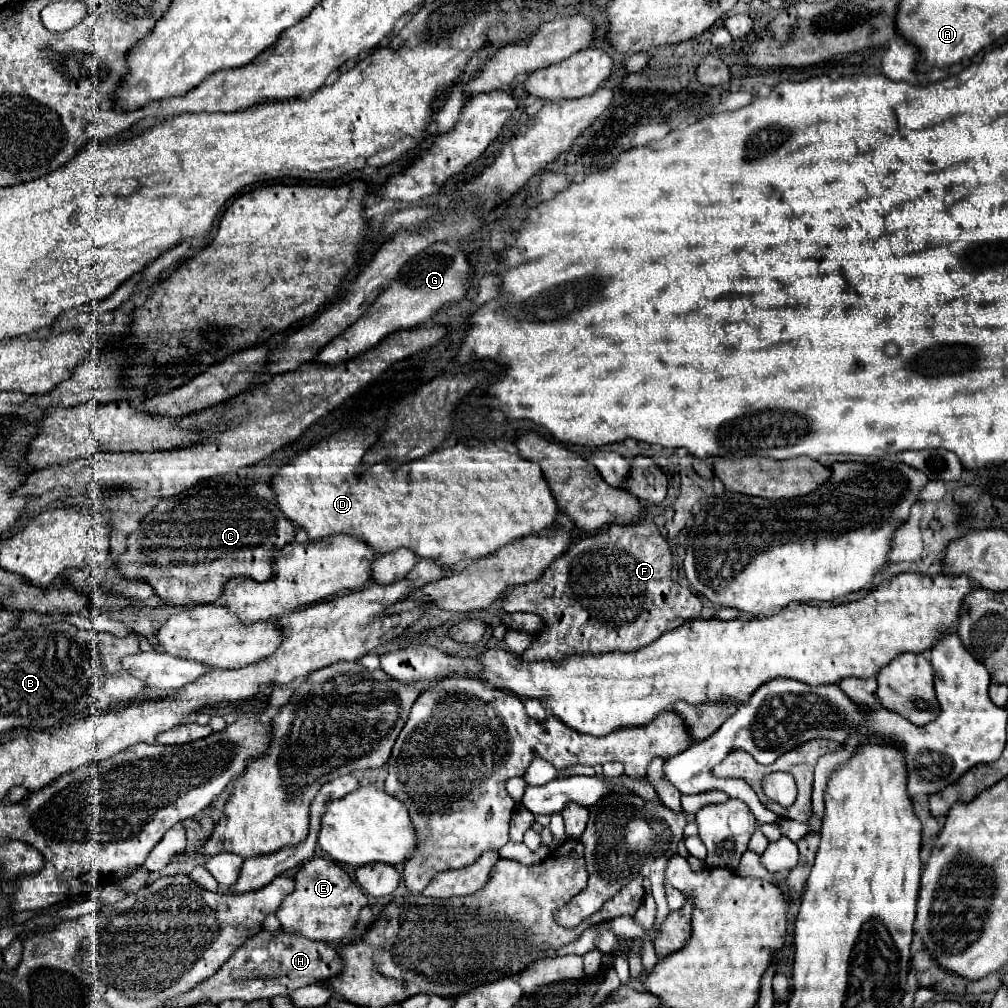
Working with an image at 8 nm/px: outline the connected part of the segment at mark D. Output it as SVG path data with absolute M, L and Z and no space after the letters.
M349 429L316 443L298 453L288 465L282 465L272 477L270 487L276 495L280 511L290 517L294 525L304 527L312 541L346 533L366 541L380 555L398 547L408 547L420 557L440 559L446 567L454 567L460 561L486 557L516 537L538 533L554 523L558 505L542 477L540 467L516 453L500 451L492 441L478 441L472 437L396 469L388 461L382 461L370 465L364 473L358 473L362 457L378 439L375 434L359 433L356 429Z

